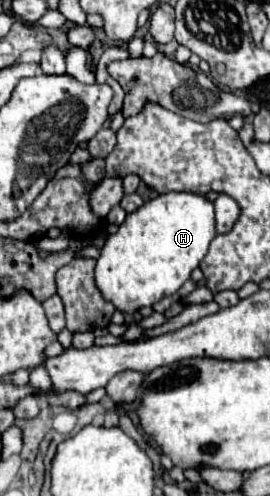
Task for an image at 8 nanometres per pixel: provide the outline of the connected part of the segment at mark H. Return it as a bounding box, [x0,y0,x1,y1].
[94,192,214,314]

